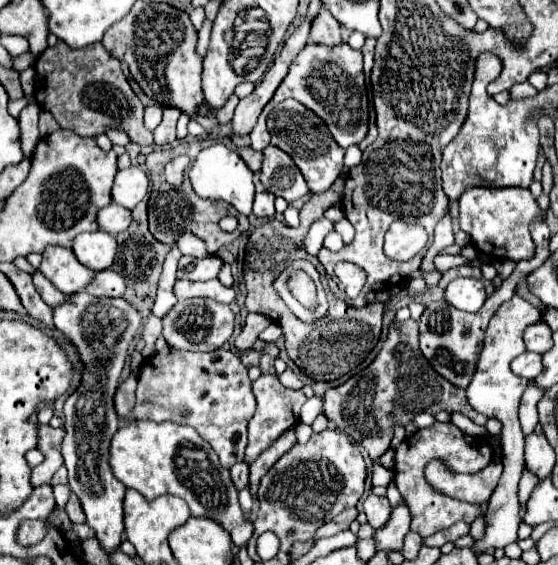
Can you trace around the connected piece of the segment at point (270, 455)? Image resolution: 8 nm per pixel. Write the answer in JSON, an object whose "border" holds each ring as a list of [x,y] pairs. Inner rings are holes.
{"border":[[[291,427],[289,431],[283,433],[283,437],[279,437],[279,441],[275,439],[273,445],[269,445],[265,451],[261,451],[261,455],[257,457],[255,465],[249,465],[251,469],[251,475],[249,475],[249,481],[251,481],[251,493],[253,497],[257,495],[257,485],[259,485],[259,479],[271,469],[271,465],[287,451],[291,449],[291,445],[297,443],[297,437],[295,437],[295,427]]]}

